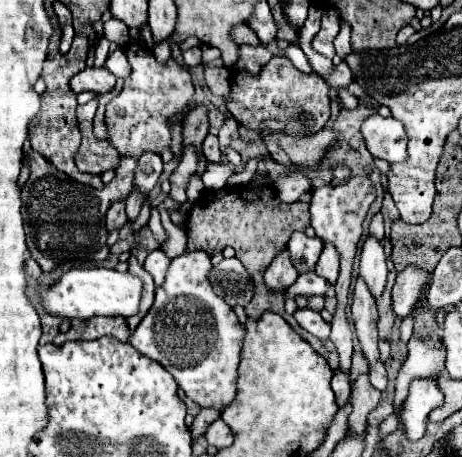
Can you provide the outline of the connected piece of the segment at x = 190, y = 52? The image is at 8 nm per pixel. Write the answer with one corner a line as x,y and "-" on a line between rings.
196,46
196,48
188,48
188,50
184,50
182,56
184,56
184,64
186,64
188,68
202,64
202,52
200,52
198,46

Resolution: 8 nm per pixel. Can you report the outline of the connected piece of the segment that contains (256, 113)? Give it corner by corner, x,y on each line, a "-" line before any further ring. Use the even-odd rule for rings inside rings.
274,56
260,74
234,72
226,108
232,118
248,130
286,132
290,136
314,136
330,120
330,86
318,74
302,74
288,58

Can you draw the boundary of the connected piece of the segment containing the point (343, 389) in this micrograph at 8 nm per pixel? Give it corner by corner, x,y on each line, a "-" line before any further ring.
338,370
332,378
332,390
336,394
336,404
338,408
344,408
348,404
348,396
350,396
350,380
348,376
342,376
342,370

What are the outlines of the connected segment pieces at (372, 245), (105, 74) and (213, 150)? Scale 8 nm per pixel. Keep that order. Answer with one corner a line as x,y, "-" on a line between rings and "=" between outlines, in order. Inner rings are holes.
368,236
362,244
360,252
360,276
366,280
370,292
378,296
386,284
386,258
384,258
384,246
382,240
376,236
=
86,68
74,76
72,88
76,94
80,92
94,92
104,94
110,92
116,84
116,76
110,74
106,68
=
208,134
206,140
204,140
204,154
210,162
222,162
224,160
224,154
220,152
220,146
218,146
218,136
212,136

